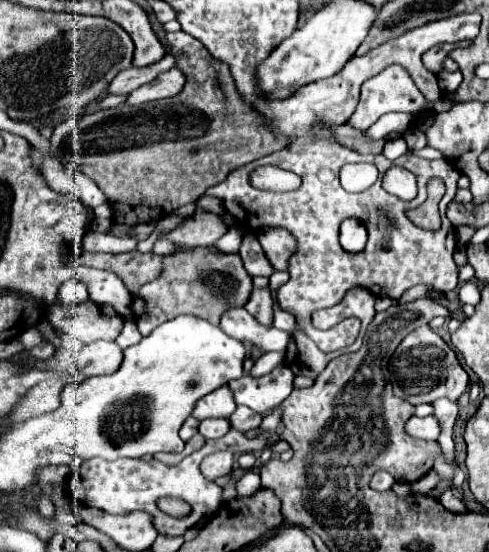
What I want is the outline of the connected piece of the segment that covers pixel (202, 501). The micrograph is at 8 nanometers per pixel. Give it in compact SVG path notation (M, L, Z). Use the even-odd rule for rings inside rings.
M207 441L199 451L191 453L181 463L177 463L177 469L173 469L173 465L171 467L163 465L161 461L155 461L155 459L151 459L151 461L139 461L139 459L105 461L99 457L87 459L79 467L79 477L81 477L83 493L85 493L83 505L101 509L111 515L123 515L123 513L131 513L131 511L147 511L155 517L155 523L161 531L167 531L167 535L183 535L189 527L197 525L203 517L215 513L217 507L221 505L223 489L219 489L215 483L207 481L199 471L203 457L207 457L219 449L221 449L219 441ZM159 497L179 497L179 499L187 501L193 507L193 511L189 517L183 517L183 519L169 517L157 509L155 501Z

